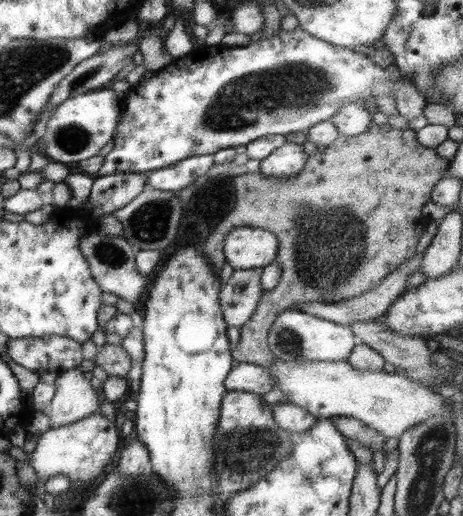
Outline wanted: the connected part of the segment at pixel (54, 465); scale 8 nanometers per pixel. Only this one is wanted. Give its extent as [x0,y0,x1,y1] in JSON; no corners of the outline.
[28,413,122,487]

